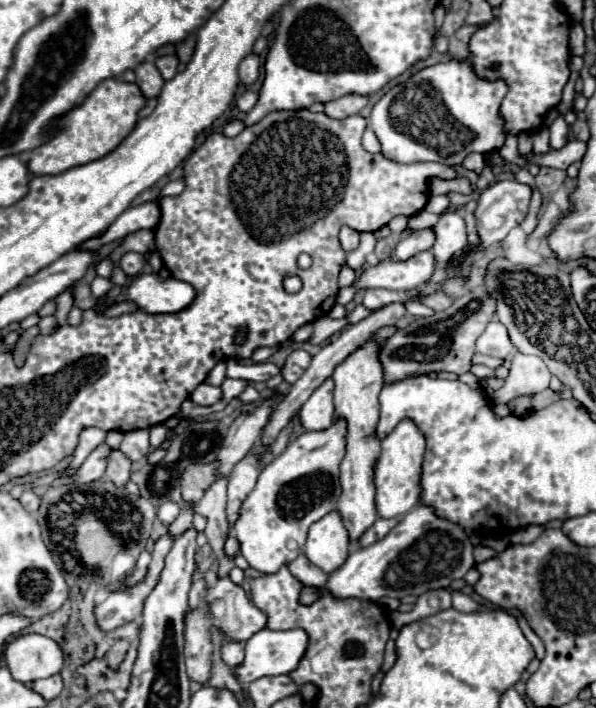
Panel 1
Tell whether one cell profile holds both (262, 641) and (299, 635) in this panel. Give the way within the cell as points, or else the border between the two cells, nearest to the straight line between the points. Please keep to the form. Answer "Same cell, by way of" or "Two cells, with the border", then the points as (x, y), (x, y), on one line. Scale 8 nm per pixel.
Same cell, by way of (280, 637)

